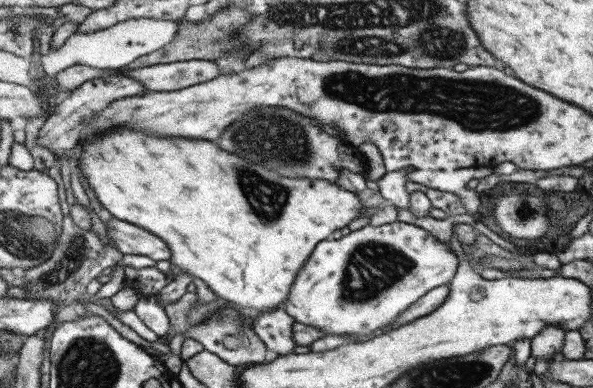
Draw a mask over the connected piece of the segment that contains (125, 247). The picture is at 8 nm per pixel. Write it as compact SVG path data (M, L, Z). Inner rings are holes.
M111 218L107 226L107 234L109 240L115 244L115 248L119 252L125 254L141 254L147 256L151 260L171 260L171 250L169 246L157 238L155 234L151 234L149 230L143 230L139 226L133 226L129 222Z

